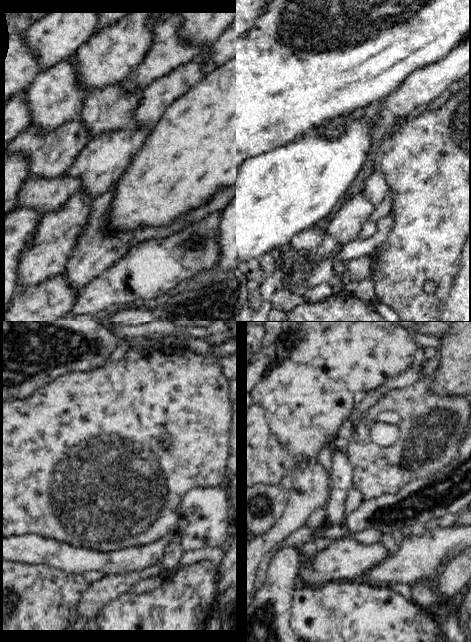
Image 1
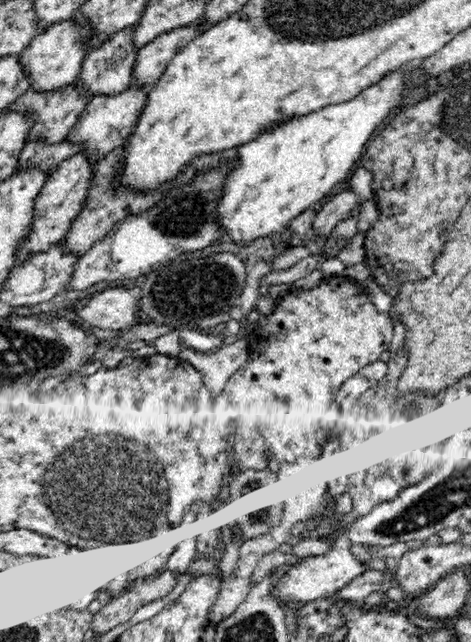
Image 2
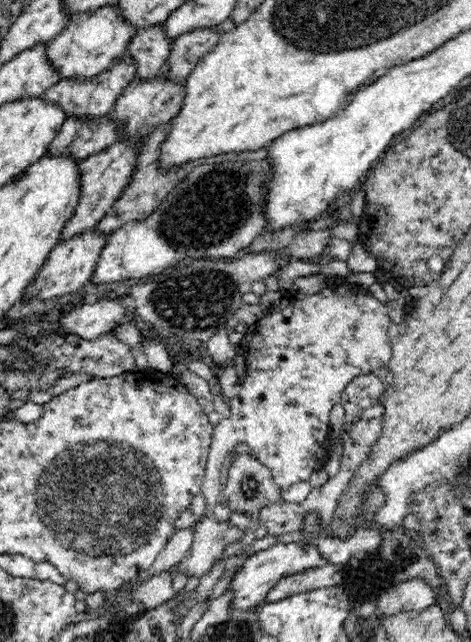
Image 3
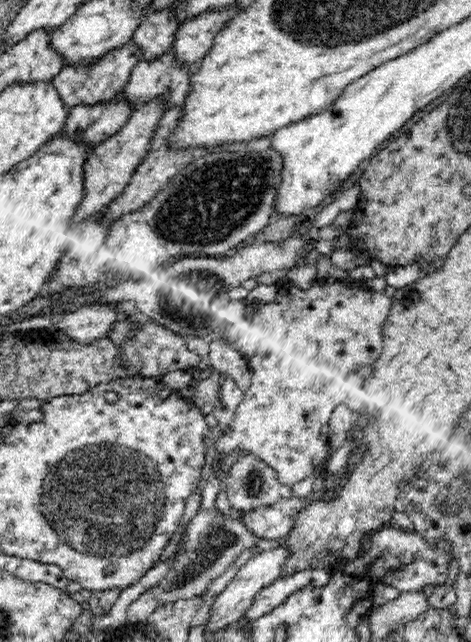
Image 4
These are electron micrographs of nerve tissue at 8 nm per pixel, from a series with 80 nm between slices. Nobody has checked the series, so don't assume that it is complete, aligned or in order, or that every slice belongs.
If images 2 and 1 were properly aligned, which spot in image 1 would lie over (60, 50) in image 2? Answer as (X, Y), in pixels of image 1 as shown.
(73, 77)

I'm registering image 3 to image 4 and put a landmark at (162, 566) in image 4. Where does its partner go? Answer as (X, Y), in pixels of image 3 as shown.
(158, 563)

